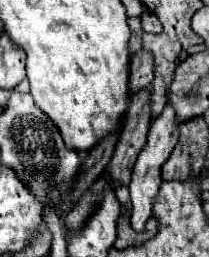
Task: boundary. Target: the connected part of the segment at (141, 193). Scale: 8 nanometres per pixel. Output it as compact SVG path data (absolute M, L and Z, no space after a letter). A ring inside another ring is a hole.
M165 108L161 112L161 116L151 124L149 128L149 134L147 134L147 144L143 146L135 166L133 166L133 176L131 176L131 182L129 182L129 192L131 192L131 204L133 204L133 210L131 210L131 226L135 232L143 232L147 220L153 216L153 202L159 194L159 186L161 186L161 166L169 160L173 148L177 146L177 122L175 122L175 116L173 116L173 108Z

